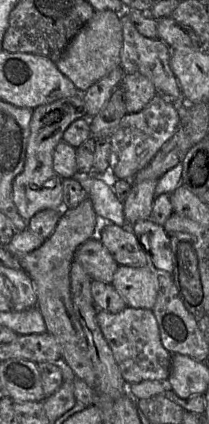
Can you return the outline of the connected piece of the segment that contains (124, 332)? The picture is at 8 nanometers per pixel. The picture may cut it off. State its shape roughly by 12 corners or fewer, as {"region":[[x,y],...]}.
{"region":[[153,309],[98,310],[127,384],[168,379]]}

